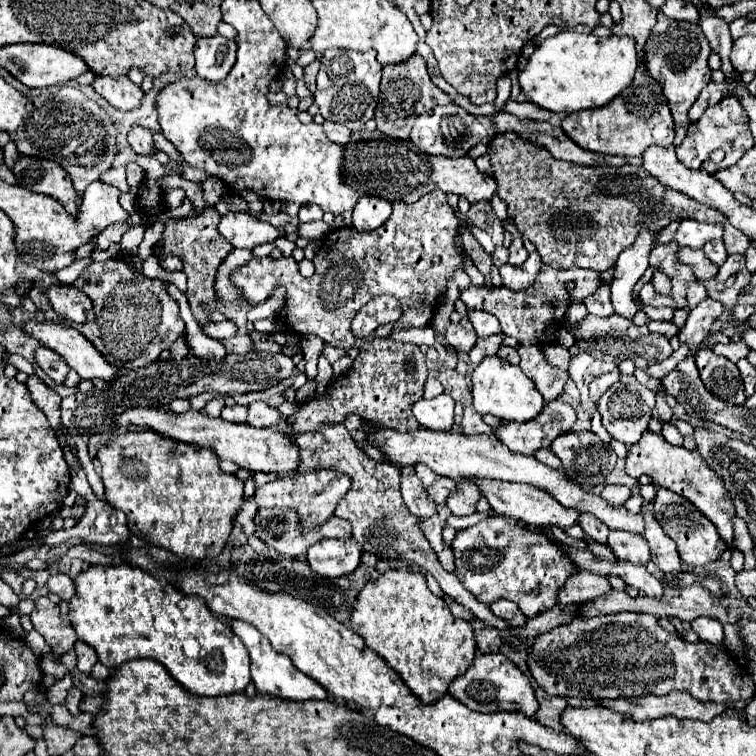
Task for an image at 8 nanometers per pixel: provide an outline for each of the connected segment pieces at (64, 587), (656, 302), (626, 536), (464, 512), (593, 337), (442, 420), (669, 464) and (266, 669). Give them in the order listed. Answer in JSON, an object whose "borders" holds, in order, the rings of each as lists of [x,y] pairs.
{"borders":[[[[55,574],[47,580],[47,588],[49,592],[55,592],[61,600],[71,600],[71,596],[75,594],[75,586],[73,586],[73,580],[67,576],[67,574]]],[[[646,283],[642,287],[640,291],[640,298],[645,305],[653,307],[669,306],[673,308],[674,311],[678,309],[671,297],[658,294],[651,283]]],[[[611,530],[607,544],[611,546],[613,554],[619,560],[635,562],[635,564],[647,564],[651,560],[651,550],[647,546],[647,540],[641,534]]],[[[463,480],[459,482],[459,490],[451,494],[451,498],[447,498],[447,506],[453,516],[469,516],[469,514],[475,514],[475,504],[479,496],[481,492],[475,486],[475,482]]],[[[587,314],[585,322],[581,322],[581,326],[575,334],[575,340],[585,340],[585,342],[579,342],[579,346],[599,360],[619,364],[621,360],[631,358],[637,368],[647,368],[651,364],[659,364],[673,354],[673,348],[671,348],[667,336],[655,334],[647,326],[637,326],[633,320],[627,320],[617,314],[611,314],[607,318],[595,318],[595,316]]],[[[439,394],[431,400],[419,400],[413,404],[413,414],[423,428],[429,430],[451,430],[453,426],[453,398]]],[[[645,430],[641,440],[629,448],[629,454],[625,458],[625,470],[633,478],[647,474],[653,478],[655,484],[669,488],[669,490],[677,492],[679,496],[687,498],[689,502],[693,502],[717,526],[719,534],[725,538],[727,546],[731,548],[731,540],[733,540],[731,518],[735,516],[735,508],[731,506],[731,496],[727,494],[723,480],[715,472],[709,470],[709,466],[703,462],[703,458],[699,458],[699,454],[695,450],[687,450],[683,446],[673,446],[663,436],[651,432],[651,430]]],[[[225,618],[225,622],[231,626],[231,630],[239,636],[239,640],[249,650],[251,680],[259,694],[269,694],[269,696],[277,696],[277,698],[285,698],[285,700],[325,700],[327,698],[325,688],[321,688],[313,678],[299,674],[299,670],[295,670],[295,666],[291,664],[291,660],[285,654],[271,650],[271,644],[267,642],[267,638],[263,638],[263,634],[259,634],[259,630],[255,630],[251,624],[239,622],[239,620],[227,620],[227,618]]]]}

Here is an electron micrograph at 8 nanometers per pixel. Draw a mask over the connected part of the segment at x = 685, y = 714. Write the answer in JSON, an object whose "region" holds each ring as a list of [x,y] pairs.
{"region":[[[671,692],[667,696],[635,696],[635,698],[615,698],[615,700],[595,700],[595,704],[615,710],[635,722],[643,722],[649,718],[693,718],[701,722],[711,722],[717,714],[723,714],[727,706],[705,704],[687,692]]]}

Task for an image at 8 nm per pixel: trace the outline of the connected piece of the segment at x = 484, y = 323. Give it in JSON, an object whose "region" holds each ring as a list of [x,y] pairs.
{"region":[[[471,310],[469,312],[469,320],[471,320],[471,324],[473,324],[473,328],[475,328],[475,332],[477,332],[479,338],[489,338],[489,336],[501,334],[499,320],[493,314]]]}

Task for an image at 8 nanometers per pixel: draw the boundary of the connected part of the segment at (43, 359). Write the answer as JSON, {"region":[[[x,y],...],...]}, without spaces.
{"region":[[[41,346],[39,350],[35,350],[35,358],[37,358],[37,364],[45,370],[45,374],[49,374],[49,378],[53,378],[57,384],[63,384],[63,380],[67,378],[69,370],[71,370],[67,366],[67,362],[63,360],[63,356]]]}

